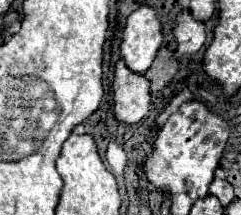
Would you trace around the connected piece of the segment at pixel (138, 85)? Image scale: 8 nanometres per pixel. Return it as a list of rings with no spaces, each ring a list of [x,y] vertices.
[[[123,60],[115,66],[113,76],[113,116],[121,124],[137,124],[149,110],[151,92],[149,82],[143,76],[131,74],[123,66]]]

